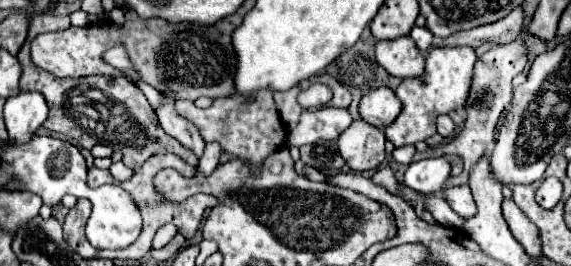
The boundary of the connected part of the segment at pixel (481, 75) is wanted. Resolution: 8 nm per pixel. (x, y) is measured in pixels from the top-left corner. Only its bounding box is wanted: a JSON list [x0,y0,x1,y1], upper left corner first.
[444,39,528,187]

